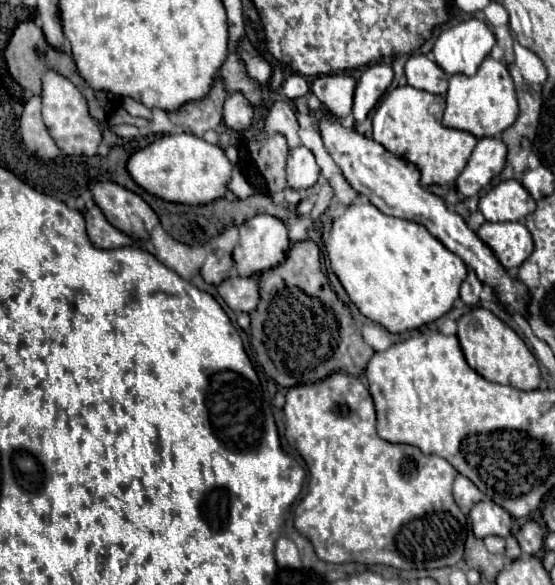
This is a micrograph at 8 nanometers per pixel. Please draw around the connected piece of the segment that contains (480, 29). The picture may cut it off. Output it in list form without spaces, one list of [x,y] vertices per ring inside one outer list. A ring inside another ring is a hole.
[[[470,18],[444,30],[438,36],[432,54],[444,72],[474,76],[494,44],[492,30],[482,20]]]

